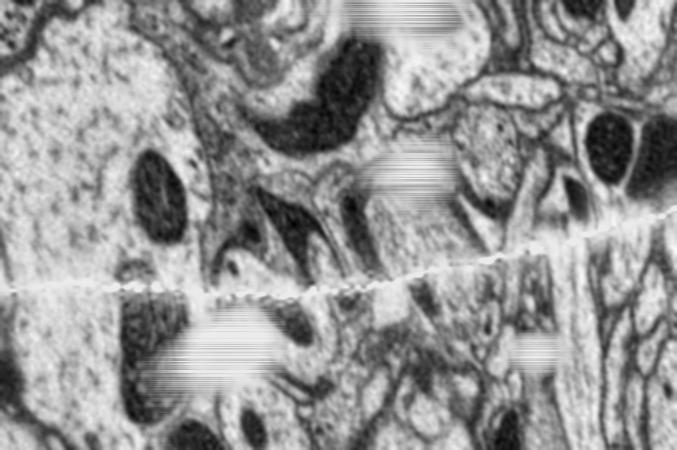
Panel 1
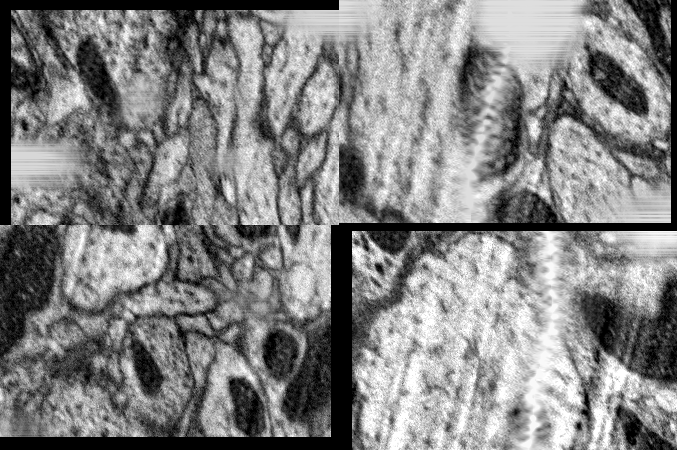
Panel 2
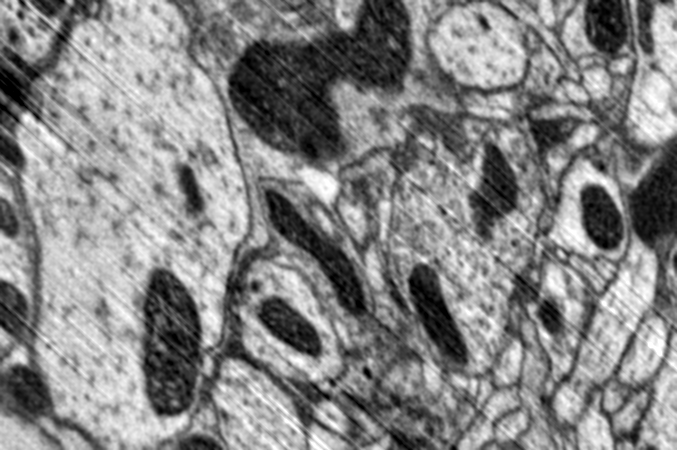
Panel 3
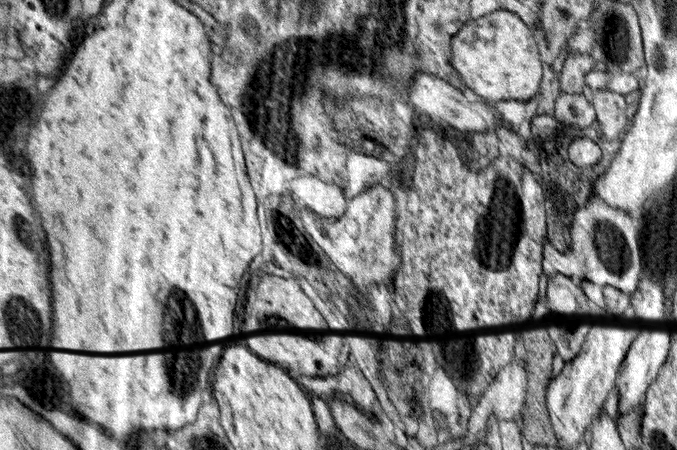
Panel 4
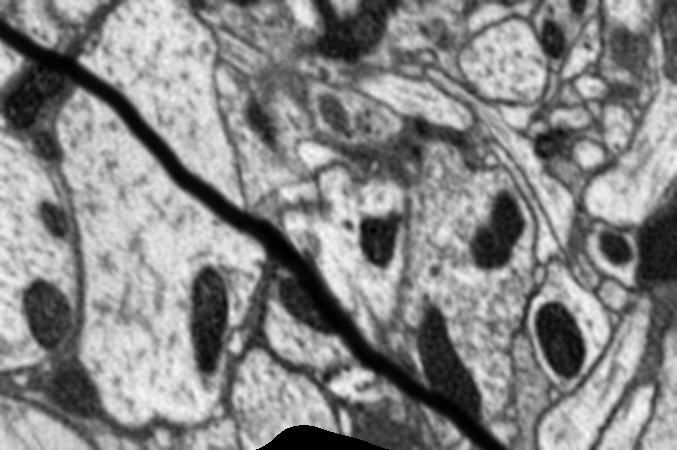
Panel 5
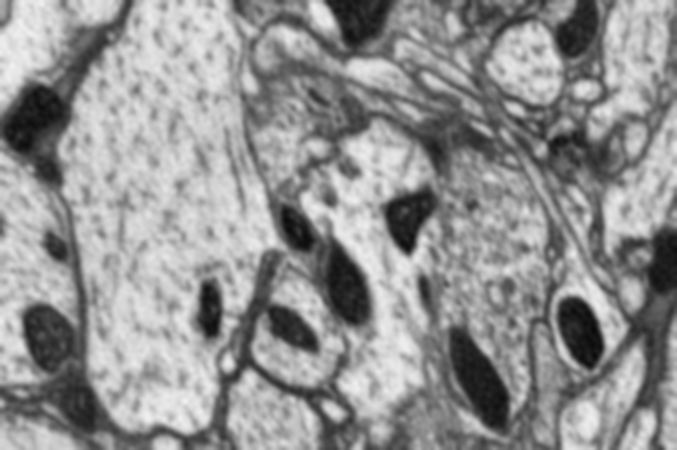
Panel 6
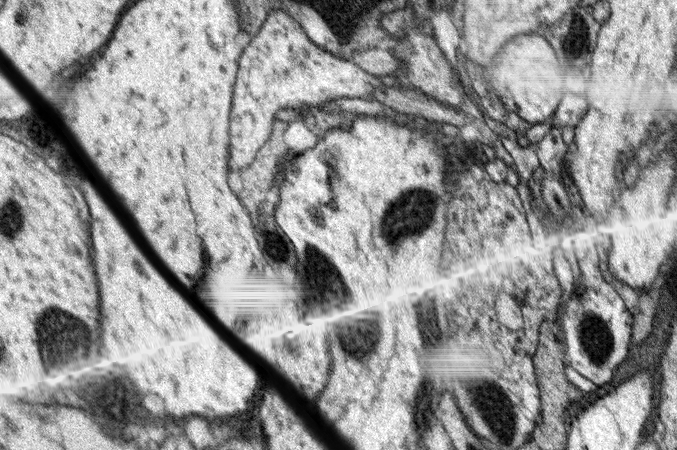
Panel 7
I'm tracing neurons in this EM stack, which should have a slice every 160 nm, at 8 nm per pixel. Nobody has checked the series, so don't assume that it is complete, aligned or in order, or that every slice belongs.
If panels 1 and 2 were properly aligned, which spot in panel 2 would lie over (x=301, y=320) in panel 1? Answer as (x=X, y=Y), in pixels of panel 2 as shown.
(x=627, y=85)

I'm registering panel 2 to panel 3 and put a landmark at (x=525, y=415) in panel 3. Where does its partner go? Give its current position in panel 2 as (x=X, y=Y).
(x=198, y=189)

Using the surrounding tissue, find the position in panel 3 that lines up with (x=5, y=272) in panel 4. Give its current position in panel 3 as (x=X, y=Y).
(x=5, y=266)

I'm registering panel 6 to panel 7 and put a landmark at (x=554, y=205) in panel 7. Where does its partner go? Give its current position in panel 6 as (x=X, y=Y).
(x=569, y=198)

